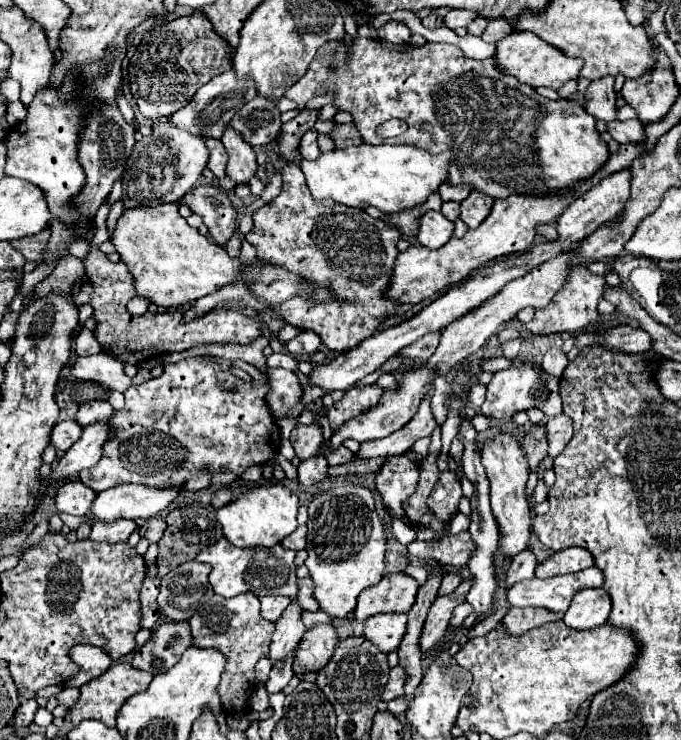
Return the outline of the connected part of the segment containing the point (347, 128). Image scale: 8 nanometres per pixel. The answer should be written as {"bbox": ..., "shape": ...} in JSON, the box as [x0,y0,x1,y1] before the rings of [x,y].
{"bbox":[330,123,362,149],"shape":[[[336,123],[336,127],[330,133],[330,137],[336,141],[336,147],[338,149],[344,149],[344,147],[350,147],[350,145],[360,145],[362,143],[362,137],[360,137],[358,129],[354,127],[354,123],[348,123],[348,125],[338,125]]]}

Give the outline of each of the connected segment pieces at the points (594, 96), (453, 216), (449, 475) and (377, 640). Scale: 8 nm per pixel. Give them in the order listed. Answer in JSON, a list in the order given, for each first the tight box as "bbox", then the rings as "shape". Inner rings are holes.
[{"bbox":[584,77,618,121],"shape":[[[602,77],[598,81],[592,81],[590,87],[584,93],[586,103],[584,109],[594,117],[602,121],[614,121],[618,115],[616,109],[616,93],[614,93],[614,77]]]},{"bbox":[442,201,460,221],"shape":[[[444,201],[442,203],[442,215],[450,221],[456,221],[460,217],[460,203],[456,201]]]},{"bbox":[428,471,462,525],"shape":[[[444,471],[440,473],[440,479],[428,497],[428,509],[434,513],[438,521],[448,525],[450,519],[458,513],[460,497],[462,497],[462,487],[460,481],[456,479],[456,473]]]},{"bbox":[364,613,406,653],"shape":[[[386,613],[374,615],[364,621],[364,637],[374,643],[382,653],[396,651],[406,633],[406,615]]]}]

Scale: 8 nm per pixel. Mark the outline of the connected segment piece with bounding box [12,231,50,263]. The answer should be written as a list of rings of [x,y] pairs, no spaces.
[[[42,231],[38,235],[32,235],[32,237],[24,237],[24,239],[16,239],[12,241],[12,247],[18,249],[26,261],[36,261],[40,263],[42,261],[42,251],[48,243],[48,237],[50,237],[50,231]]]

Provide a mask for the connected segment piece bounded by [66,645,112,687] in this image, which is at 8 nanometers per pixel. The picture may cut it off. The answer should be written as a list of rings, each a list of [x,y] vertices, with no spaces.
[[[76,645],[72,649],[72,659],[80,665],[80,673],[74,675],[66,687],[82,687],[90,679],[102,675],[110,667],[110,657],[102,655],[102,649],[90,645]]]

